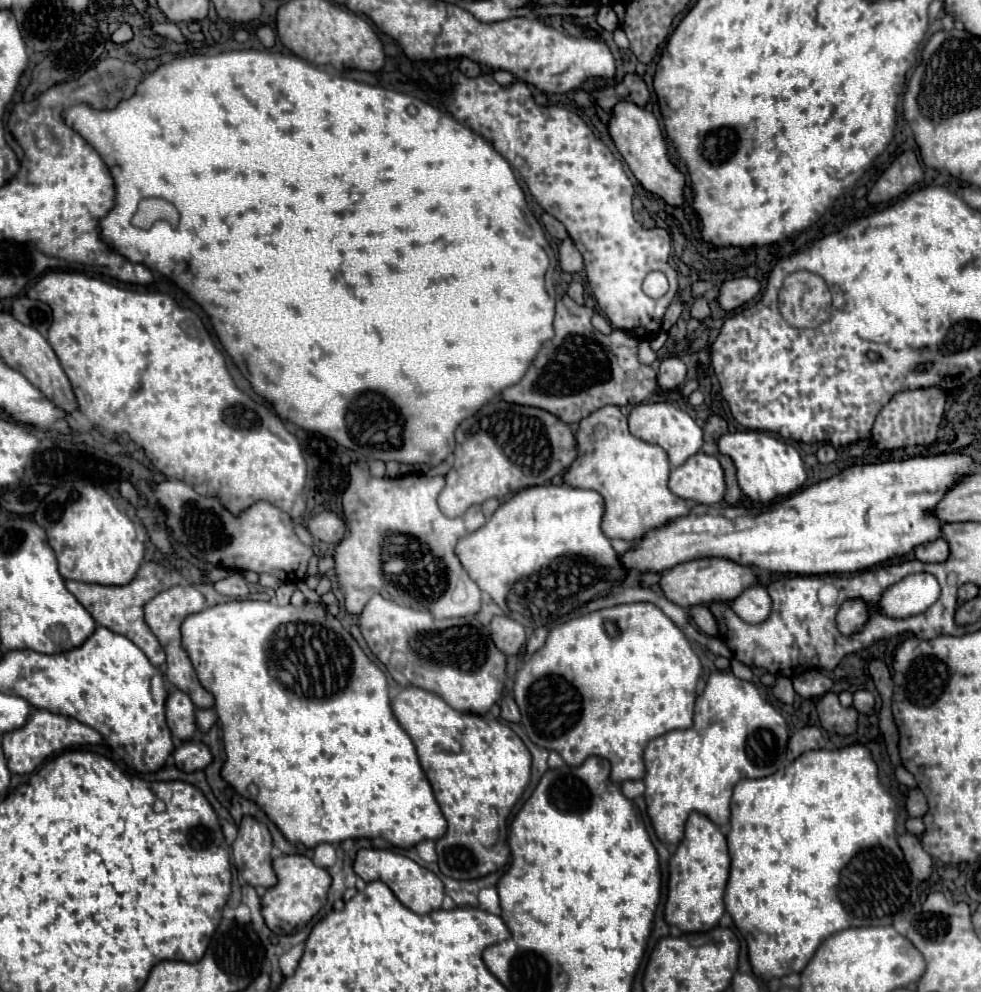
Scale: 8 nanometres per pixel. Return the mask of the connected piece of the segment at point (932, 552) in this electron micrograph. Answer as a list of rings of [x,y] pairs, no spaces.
[[[937,539],[937,543],[925,543],[925,547],[917,547],[915,557],[923,563],[941,563],[949,557],[949,543],[945,539]]]

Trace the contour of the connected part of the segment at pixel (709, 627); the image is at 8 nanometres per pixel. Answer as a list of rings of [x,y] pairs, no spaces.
[[[695,605],[689,609],[689,615],[691,619],[695,621],[695,625],[707,633],[707,635],[715,635],[717,633],[717,623],[715,623],[715,617],[711,615],[709,607],[707,605]]]

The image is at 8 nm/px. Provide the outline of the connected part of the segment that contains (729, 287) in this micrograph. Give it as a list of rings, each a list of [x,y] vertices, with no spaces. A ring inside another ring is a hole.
[[[741,277],[741,279],[727,281],[723,283],[721,293],[719,293],[719,305],[725,311],[733,311],[745,305],[747,301],[751,301],[759,291],[761,291],[761,283],[753,277]]]

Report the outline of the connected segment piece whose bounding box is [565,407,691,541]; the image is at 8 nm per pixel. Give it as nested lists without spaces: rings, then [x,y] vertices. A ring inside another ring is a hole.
[[[603,407],[601,411],[595,411],[589,415],[589,419],[583,419],[575,431],[577,443],[579,443],[579,457],[571,465],[569,473],[565,475],[565,483],[581,489],[593,489],[603,495],[605,499],[605,515],[603,515],[603,531],[609,539],[625,539],[625,541],[639,541],[645,537],[647,531],[659,529],[667,525],[669,521],[689,515],[689,505],[685,499],[677,497],[669,491],[669,471],[671,463],[667,453],[659,445],[645,443],[629,433],[627,417],[619,411],[619,407]]]

